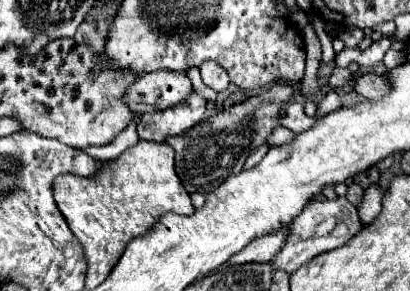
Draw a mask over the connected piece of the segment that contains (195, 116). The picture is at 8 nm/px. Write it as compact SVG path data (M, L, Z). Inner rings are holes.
M192 94L188 102L162 112L144 114L138 124L140 140L148 142L166 142L170 136L182 136L202 122L206 112L206 100L198 94Z

